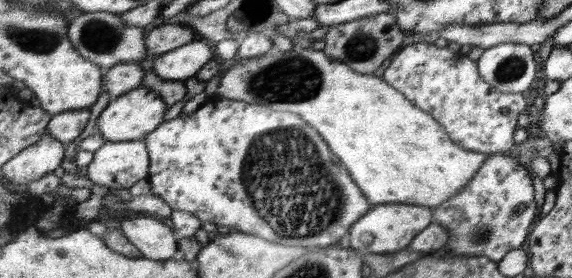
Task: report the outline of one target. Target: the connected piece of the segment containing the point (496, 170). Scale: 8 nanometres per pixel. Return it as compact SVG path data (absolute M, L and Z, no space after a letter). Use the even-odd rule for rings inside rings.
M505 154L490 155L478 174L457 195L434 209L433 221L448 229L449 241L444 247L451 249L450 253L455 256L485 256L496 262L501 261L512 249L521 248L527 235L530 235L529 227L535 217L533 193L531 177L523 165L505 157ZM519 205L525 205L525 211L521 214L518 214Z

